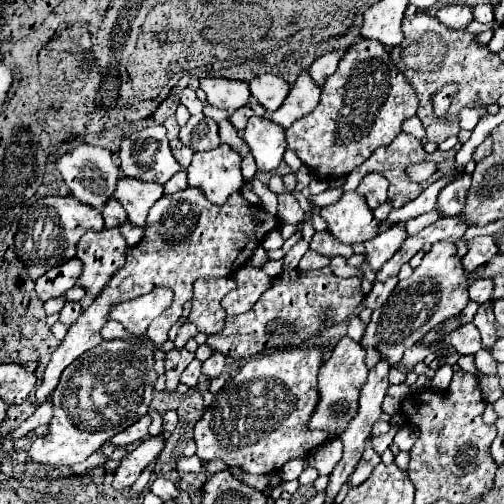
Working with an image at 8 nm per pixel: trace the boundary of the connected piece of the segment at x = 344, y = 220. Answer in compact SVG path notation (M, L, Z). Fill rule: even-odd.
M345 192L339 202L321 208L321 218L327 222L327 232L343 244L361 244L379 232L379 222L357 192Z

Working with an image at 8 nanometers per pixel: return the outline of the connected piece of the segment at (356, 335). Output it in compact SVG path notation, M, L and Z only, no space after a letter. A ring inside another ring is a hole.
M358 316L353 317L348 325L347 336L349 336L352 340L356 342L360 342L364 334L365 328L366 325L361 322Z

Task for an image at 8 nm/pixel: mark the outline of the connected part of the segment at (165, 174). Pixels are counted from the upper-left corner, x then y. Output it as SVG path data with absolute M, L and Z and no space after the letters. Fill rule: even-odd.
M149 126L127 134L121 140L119 158L125 176L141 178L145 182L165 184L181 170L171 154L165 126Z

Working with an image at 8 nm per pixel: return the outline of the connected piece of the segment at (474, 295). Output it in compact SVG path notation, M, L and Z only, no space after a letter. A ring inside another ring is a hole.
M473 280L469 286L469 298L477 304L487 302L489 294L493 294L493 282L491 280Z

